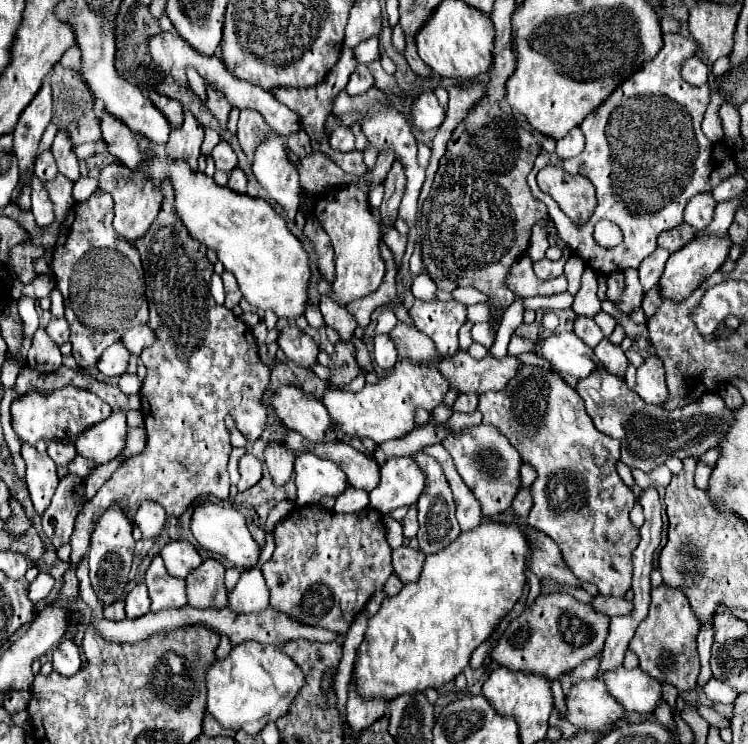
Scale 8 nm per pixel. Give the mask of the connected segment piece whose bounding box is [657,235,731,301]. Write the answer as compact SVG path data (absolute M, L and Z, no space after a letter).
M697 235L695 241L691 241L691 245L685 245L679 253L673 253L665 265L665 271L657 283L659 287L659 295L663 299L671 299L671 301L683 301L687 299L709 275L713 275L727 259L729 255L729 247L731 241L727 237L719 239L719 237L705 237L705 235Z

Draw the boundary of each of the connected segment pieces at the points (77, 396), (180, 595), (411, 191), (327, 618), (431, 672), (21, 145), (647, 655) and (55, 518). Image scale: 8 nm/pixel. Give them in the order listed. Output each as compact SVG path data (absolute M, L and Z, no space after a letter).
M63 387L61 391L55 391L47 397L39 395L37 391L29 391L23 397L17 397L11 403L11 423L13 429L17 433L17 437L23 443L35 445L39 439L47 439L47 441L63 441L63 439L71 439L79 433L83 433L87 427L107 419L111 413L111 407L101 401L97 395L85 391L85 389L77 389L77 387Z
M159 555L151 561L149 569L145 571L145 585L151 597L151 611L183 607L187 603L185 581L167 575L163 559Z
M377 87L371 89L371 93L363 93L363 97L347 97L347 93L343 91L343 93L339 93L339 101L335 101L333 113L347 111L349 107L359 107L359 105L365 107L363 133L365 133L369 145L375 147L379 153L391 151L391 153L395 155L395 159L401 161L401 165L403 165L403 171L405 171L405 177L407 177L407 185L405 185L405 193L403 193L403 199L401 199L398 214L407 223L409 228L414 228L417 225L417 204L421 185L423 185L423 181L425 181L425 169L417 163L417 141L415 141L415 135L413 135L413 131L411 131L411 125L407 123L407 119L405 119L401 113L395 113L393 109L379 107L379 105L377 105L377 99L379 99L381 95L383 95L383 93L381 93Z
M323 505L295 507L275 527L273 557L261 567L271 591L271 605L305 625L319 625L341 635L365 609L375 591L393 573L383 515L371 507L365 513L341 515Z
M485 519L481 521L481 525L477 525L475 529L463 531L459 533L459 537L447 545L445 549L441 549L435 555L427 555L425 563L423 563L423 571L417 583L407 583L403 585L403 589L399 591L397 597L385 599L381 605L381 611L377 615L373 615L369 619L369 627L365 631L365 641L361 643L359 651L357 651L357 661L355 661L355 673L357 673L357 681L359 681L359 693L363 693L363 697L383 697L383 699L391 699L397 697L399 693L415 693L415 691L425 691L427 687L439 687L447 681L453 681L467 665L471 659L471 653L491 637L491 633L495 631L495 627L499 625L499 621L509 615L515 607L515 603L521 599L523 589L527 585L527 569L529 569L529 541L523 535L523 531L519 529L517 521L509 521L509 523L501 523L501 521L491 521Z
M49 79L43 81L43 87L33 97L33 101L25 107L25 111L19 117L19 123L13 131L15 137L15 155L19 161L21 175L27 175L33 171L35 165L35 151L39 147L39 141L43 137L45 127L51 123L51 83Z
M661 585L651 593L649 615L635 631L629 649L639 657L641 663L639 667L645 673L655 677L659 683L669 683L677 687L679 693L685 693L697 687L695 681L701 669L697 655L697 633L699 633L699 623L683 591Z
M67 473L53 495L49 509L41 515L43 533L53 543L55 549L67 545L75 527L75 519L85 505L85 481L75 475Z

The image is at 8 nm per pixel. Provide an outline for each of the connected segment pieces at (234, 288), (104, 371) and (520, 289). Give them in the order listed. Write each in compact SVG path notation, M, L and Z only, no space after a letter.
M225 271L221 277L223 277L223 285L225 285L225 307L233 309L235 305L239 305L243 295L239 293L239 285L237 285L237 281L235 281L235 277L231 273Z
M115 343L111 347L105 349L105 353L101 355L101 359L97 361L97 371L103 377L117 377L123 375L127 369L127 361L131 355L127 355L127 351L123 349L123 345Z
M523 253L523 257L519 257L519 261L515 261L515 265L511 265L511 271L505 279L505 287L509 291L517 293L519 297L557 295L567 289L567 281L565 281L565 275L559 275L557 279L549 279L549 281L539 279L533 273L531 257L527 253Z

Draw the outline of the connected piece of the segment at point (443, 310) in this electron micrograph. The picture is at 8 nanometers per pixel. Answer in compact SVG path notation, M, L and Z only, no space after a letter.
M415 299L409 309L413 327L433 339L439 357L453 357L459 351L457 331L465 323L467 307L461 303L443 303L439 299L421 301Z

